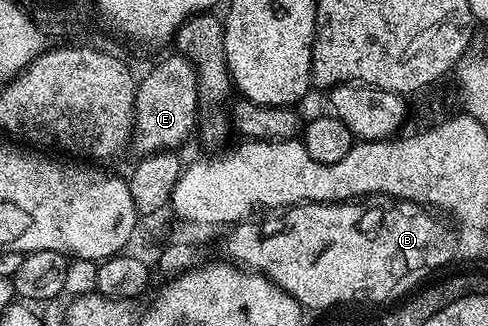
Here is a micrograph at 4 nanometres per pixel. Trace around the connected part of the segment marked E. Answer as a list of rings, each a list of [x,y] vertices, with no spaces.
[[[180,54],[170,55],[137,84],[132,149],[139,156],[181,148],[196,123],[196,111],[200,108],[196,68]]]

